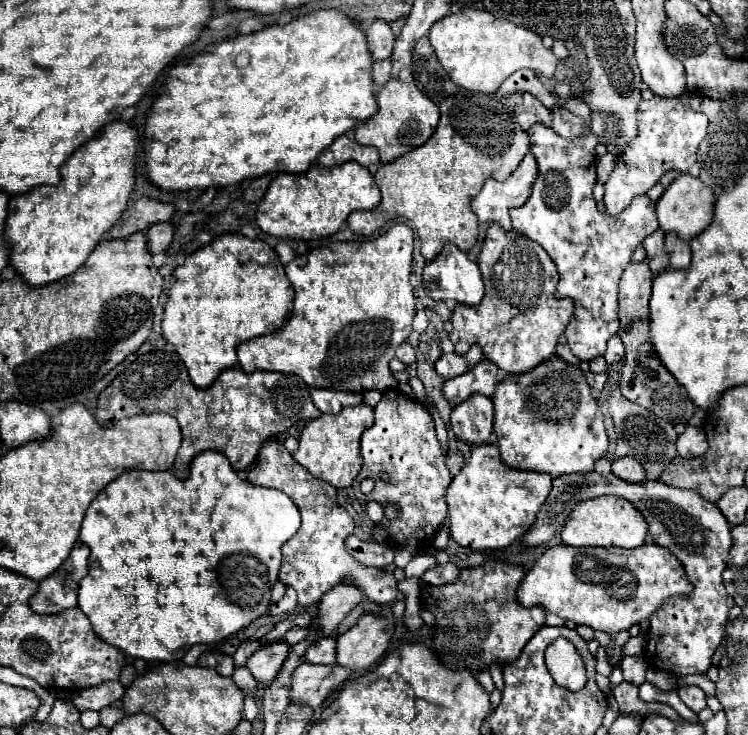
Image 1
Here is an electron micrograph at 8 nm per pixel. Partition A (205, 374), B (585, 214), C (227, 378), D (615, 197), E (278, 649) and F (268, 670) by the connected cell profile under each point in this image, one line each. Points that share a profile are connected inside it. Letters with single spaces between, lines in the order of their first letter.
A
B
C
D
E F

